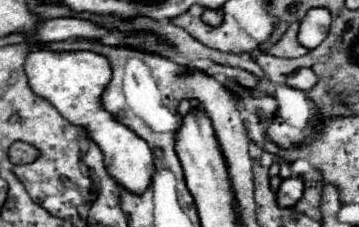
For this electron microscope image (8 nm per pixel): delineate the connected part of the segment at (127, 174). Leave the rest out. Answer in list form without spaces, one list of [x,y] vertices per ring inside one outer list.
[[[32,49],[26,59],[26,75],[36,95],[48,99],[70,123],[82,125],[88,131],[88,135],[104,153],[106,171],[114,177],[120,187],[136,195],[142,195],[150,187],[154,175],[152,149],[144,139],[140,139],[128,127],[110,117],[110,113],[104,111],[100,105],[100,95],[112,77],[112,69],[106,57],[90,51],[52,53]]]

